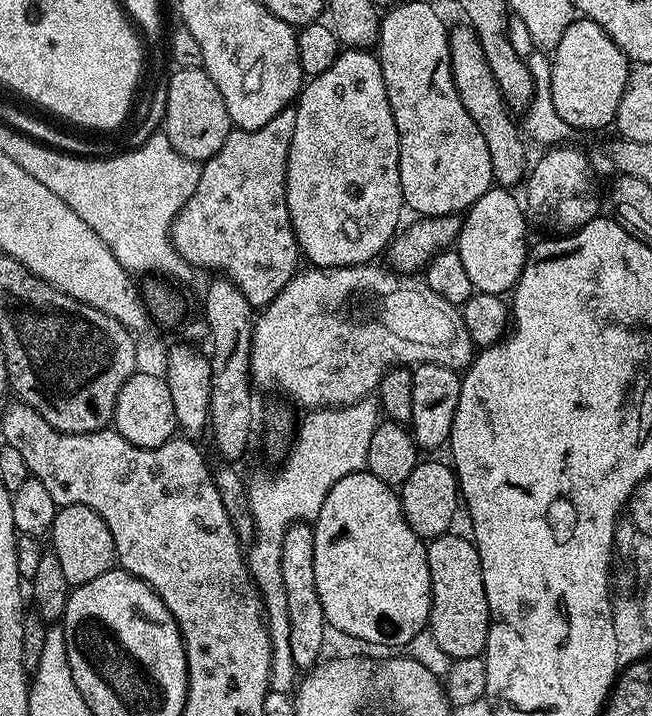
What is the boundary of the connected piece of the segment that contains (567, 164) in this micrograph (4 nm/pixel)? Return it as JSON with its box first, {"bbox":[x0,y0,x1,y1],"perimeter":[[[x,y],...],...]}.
{"bbox":[522,146,601,234],"perimeter":[[[570,146],[549,147],[545,151],[548,153],[537,164],[535,161],[531,165],[522,195],[531,223],[541,224],[544,228],[557,228],[560,234],[571,234],[601,215],[600,192],[596,189],[597,177],[591,159],[576,148],[566,147]]]}

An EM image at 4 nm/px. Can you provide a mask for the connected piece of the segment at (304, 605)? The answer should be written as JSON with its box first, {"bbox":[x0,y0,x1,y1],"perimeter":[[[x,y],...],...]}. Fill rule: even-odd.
{"bbox":[282,522,326,670],"perimeter":[[[308,522],[292,524],[286,530],[286,538],[282,538],[282,582],[286,585],[286,610],[290,610],[290,654],[294,654],[297,669],[311,670],[321,659],[320,651],[324,648],[324,632],[326,621],[322,602],[318,598],[318,586],[314,586],[314,534],[313,525]]]}

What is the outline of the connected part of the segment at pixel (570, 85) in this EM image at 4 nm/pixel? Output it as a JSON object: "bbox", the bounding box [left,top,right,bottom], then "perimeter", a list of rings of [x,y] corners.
{"bbox":[550,18,630,132],"perimeter":[[[587,18],[573,19],[572,25],[562,34],[556,51],[551,53],[552,73],[550,93],[554,107],[563,122],[574,130],[585,128],[592,132],[615,121],[622,94],[628,85],[630,61],[624,51],[598,26]]]}

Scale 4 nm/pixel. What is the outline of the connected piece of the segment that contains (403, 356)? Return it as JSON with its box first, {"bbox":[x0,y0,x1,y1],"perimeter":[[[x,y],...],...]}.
{"bbox":[253,265,476,410],"perimeter":[[[378,265],[314,266],[297,271],[278,297],[261,309],[253,323],[253,383],[259,389],[276,386],[304,409],[315,410],[353,404],[369,397],[379,387],[389,368],[436,364],[456,371],[467,369],[476,347],[459,307],[439,297],[427,281],[392,270],[385,272]]]}

